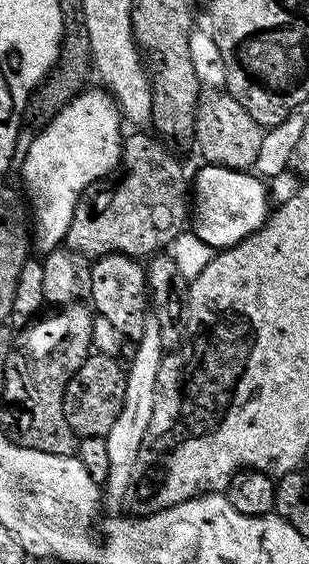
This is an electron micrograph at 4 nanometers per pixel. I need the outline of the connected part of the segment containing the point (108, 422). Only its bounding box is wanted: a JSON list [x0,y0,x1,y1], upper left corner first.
[64,354,126,439]

